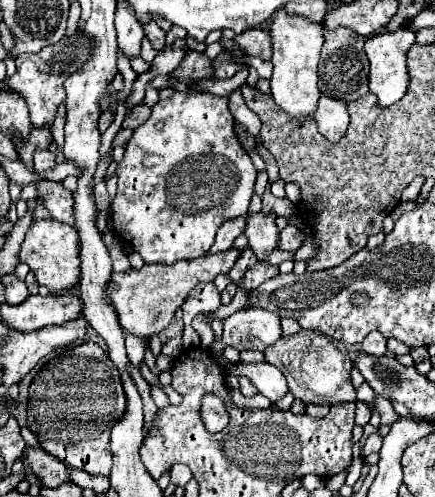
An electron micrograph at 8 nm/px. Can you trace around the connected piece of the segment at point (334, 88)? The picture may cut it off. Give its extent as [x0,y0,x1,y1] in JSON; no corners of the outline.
[318,27,368,103]

